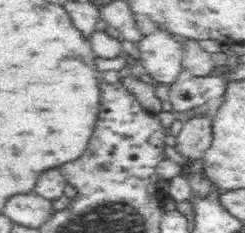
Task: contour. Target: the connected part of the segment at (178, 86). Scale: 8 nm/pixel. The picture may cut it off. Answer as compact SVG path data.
M183 68L178 78L168 84L168 99L173 111L184 112L208 102L210 98L222 96L226 90L224 82L228 74L227 71L219 76L198 78Z

